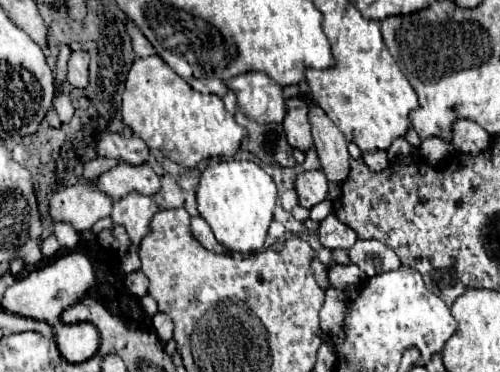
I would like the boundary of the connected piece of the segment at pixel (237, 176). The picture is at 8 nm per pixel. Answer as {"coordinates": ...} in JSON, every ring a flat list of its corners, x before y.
{"coordinates":[[225,161,209,165,201,173,197,187,199,215,209,223,215,237,231,251,253,253,263,249,273,209,277,201,277,187,257,163,253,161]]}

